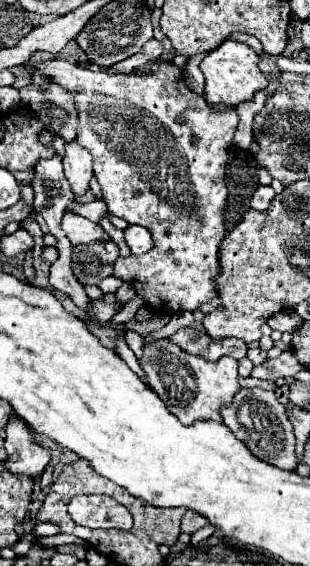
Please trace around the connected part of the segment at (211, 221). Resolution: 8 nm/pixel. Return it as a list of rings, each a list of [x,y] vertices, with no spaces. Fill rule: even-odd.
[[[53,59],[53,61],[47,61],[47,63],[25,63],[23,69],[33,75],[33,73],[39,73],[41,77],[45,79],[51,79],[55,81],[57,85],[61,85],[65,91],[71,93],[73,101],[75,101],[75,107],[77,107],[77,117],[79,117],[79,127],[77,127],[77,143],[81,147],[85,147],[91,155],[93,155],[93,171],[95,171],[95,177],[99,179],[101,183],[101,189],[103,189],[103,201],[107,203],[107,209],[111,215],[117,215],[121,219],[125,219],[127,223],[133,223],[133,225],[143,225],[151,231],[153,235],[153,241],[155,241],[155,247],[153,251],[145,253],[145,255],[131,255],[127,259],[117,259],[115,263],[115,277],[119,277],[121,281],[129,283],[143,299],[145,303],[157,311],[157,313],[183,313],[183,311],[195,311],[199,309],[201,303],[213,299],[217,295],[215,287],[213,287],[213,279],[217,275],[217,251],[219,251],[219,245],[225,237],[225,219],[223,219],[223,213],[225,213],[225,201],[227,201],[227,185],[225,185],[225,165],[227,165],[227,149],[231,147],[233,143],[233,133],[235,133],[235,127],[239,123],[239,115],[235,111],[235,107],[225,107],[225,109],[213,109],[213,107],[207,107],[203,95],[198,95],[191,91],[187,87],[185,77],[181,73],[179,67],[175,67],[173,63],[161,63],[161,67],[151,73],[151,75],[109,75],[105,69],[93,73],[91,69],[87,67],[77,67],[65,59]]]

